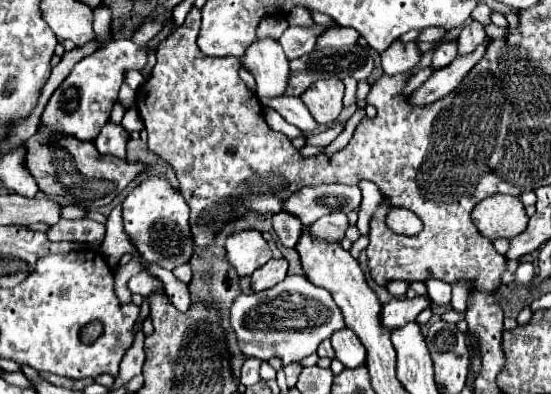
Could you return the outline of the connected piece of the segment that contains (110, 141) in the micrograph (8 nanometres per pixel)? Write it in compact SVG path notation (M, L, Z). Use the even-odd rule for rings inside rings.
M110 121L104 125L104 129L94 141L96 149L102 155L116 155L120 159L126 157L126 143L128 143L128 133L124 131L124 127Z

